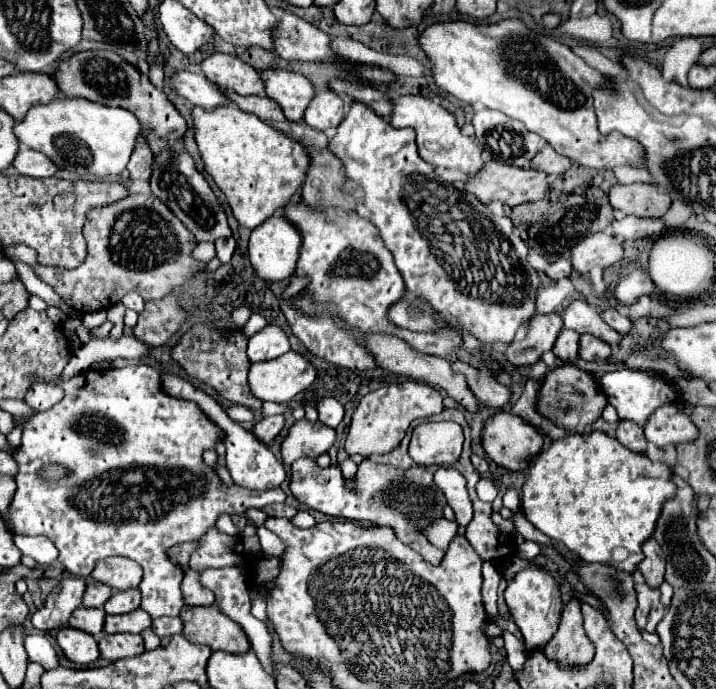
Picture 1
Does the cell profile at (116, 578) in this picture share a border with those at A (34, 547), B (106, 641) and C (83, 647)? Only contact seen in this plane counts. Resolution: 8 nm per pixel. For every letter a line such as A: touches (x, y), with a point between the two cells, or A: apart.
A: apart
B: apart
C: apart

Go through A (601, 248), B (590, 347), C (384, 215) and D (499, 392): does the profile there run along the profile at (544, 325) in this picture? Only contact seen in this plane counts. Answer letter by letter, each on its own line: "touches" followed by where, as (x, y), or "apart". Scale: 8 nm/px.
A: apart
B: apart
C: touches (529, 320)
D: apart

